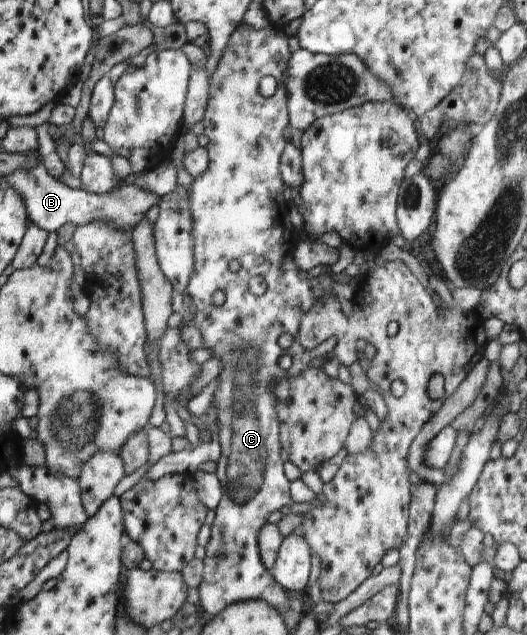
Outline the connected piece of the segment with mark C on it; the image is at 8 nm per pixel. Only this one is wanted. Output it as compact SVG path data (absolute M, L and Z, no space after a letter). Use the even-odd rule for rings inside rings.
M242 22L229 39L215 71L211 73L209 83L209 100L204 112L204 135L209 138L209 166L203 175L195 177L191 185L186 187L189 199L189 211L193 219L192 235L194 243L194 269L187 285L185 296L194 311L193 325L201 331L203 347L211 349L213 359L221 361L222 371L218 376L219 385L213 392L213 407L217 409L217 437L221 447L221 458L216 463L215 475L219 479L226 497L221 499L217 507L215 521L211 525L211 539L205 547L203 564L203 581L198 586L198 606L207 617L221 613L227 605L239 601L261 599L273 609L282 613L288 610L290 599L288 592L272 577L263 566L258 536L261 527L274 511L280 511L285 505L291 505L290 482L284 472L284 463L280 457L281 423L277 414L276 386L288 379L295 379L315 358L323 358L335 350L338 340L333 336L314 349L304 349L297 339L301 319L321 303L323 295L333 295L335 299L353 300L356 281L341 284L328 274L308 277L307 271L299 270L294 261L294 252L298 245L298 237L293 234L296 229L291 223L289 197L292 195L281 179L281 155L285 145L290 142L288 135L289 113L287 108L287 91L285 91L285 74L289 67L291 51L289 36L284 29L272 24L256 29ZM265 76L273 76L277 80L277 90L271 97L263 97L259 92L260 81ZM240 262L239 271L232 272L229 263ZM261 276L267 284L265 293L260 296L249 292L249 280ZM221 290L226 294L223 305L213 303L213 294ZM281 334L292 334L293 343L287 349L279 347ZM289 355L293 365L287 371L279 368L279 358Z

